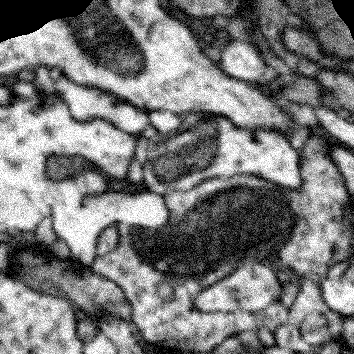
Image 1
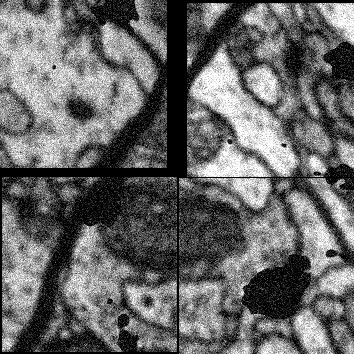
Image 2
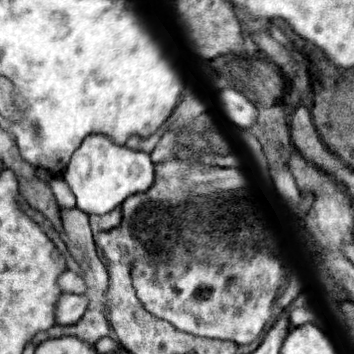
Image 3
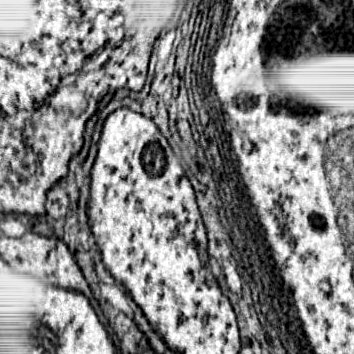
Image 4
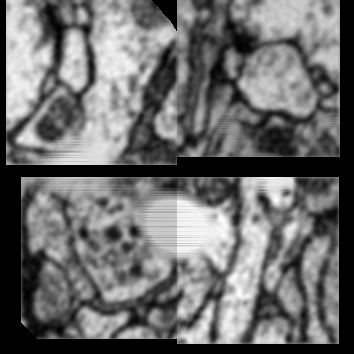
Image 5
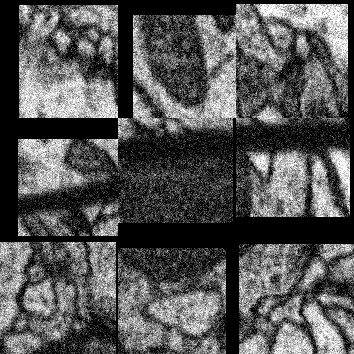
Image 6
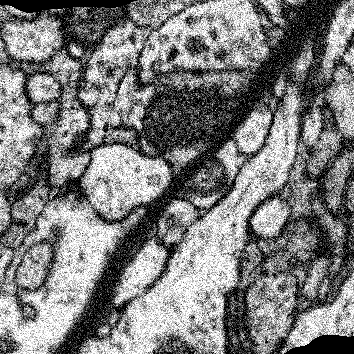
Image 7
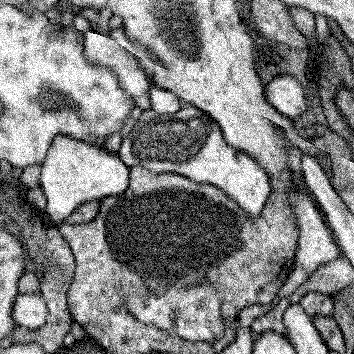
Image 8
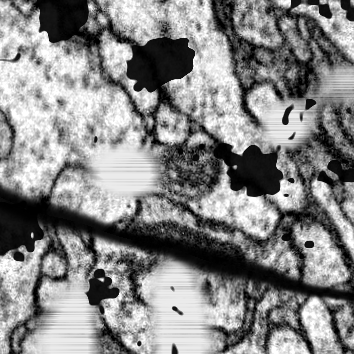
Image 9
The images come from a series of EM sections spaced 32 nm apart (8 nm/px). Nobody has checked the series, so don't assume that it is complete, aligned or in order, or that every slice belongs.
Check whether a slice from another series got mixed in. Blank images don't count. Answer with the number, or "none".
4

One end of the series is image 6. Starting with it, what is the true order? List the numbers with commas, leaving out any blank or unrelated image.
6, 1, 8, 2, 9, 7, 3, 5

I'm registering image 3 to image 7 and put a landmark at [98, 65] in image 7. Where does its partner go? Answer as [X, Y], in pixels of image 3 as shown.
[123, 325]

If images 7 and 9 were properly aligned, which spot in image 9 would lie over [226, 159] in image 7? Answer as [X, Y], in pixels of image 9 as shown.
[221, 189]

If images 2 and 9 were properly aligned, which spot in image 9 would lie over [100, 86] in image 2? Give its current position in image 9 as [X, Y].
[89, 104]

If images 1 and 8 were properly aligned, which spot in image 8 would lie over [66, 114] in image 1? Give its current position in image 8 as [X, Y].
[79, 53]

